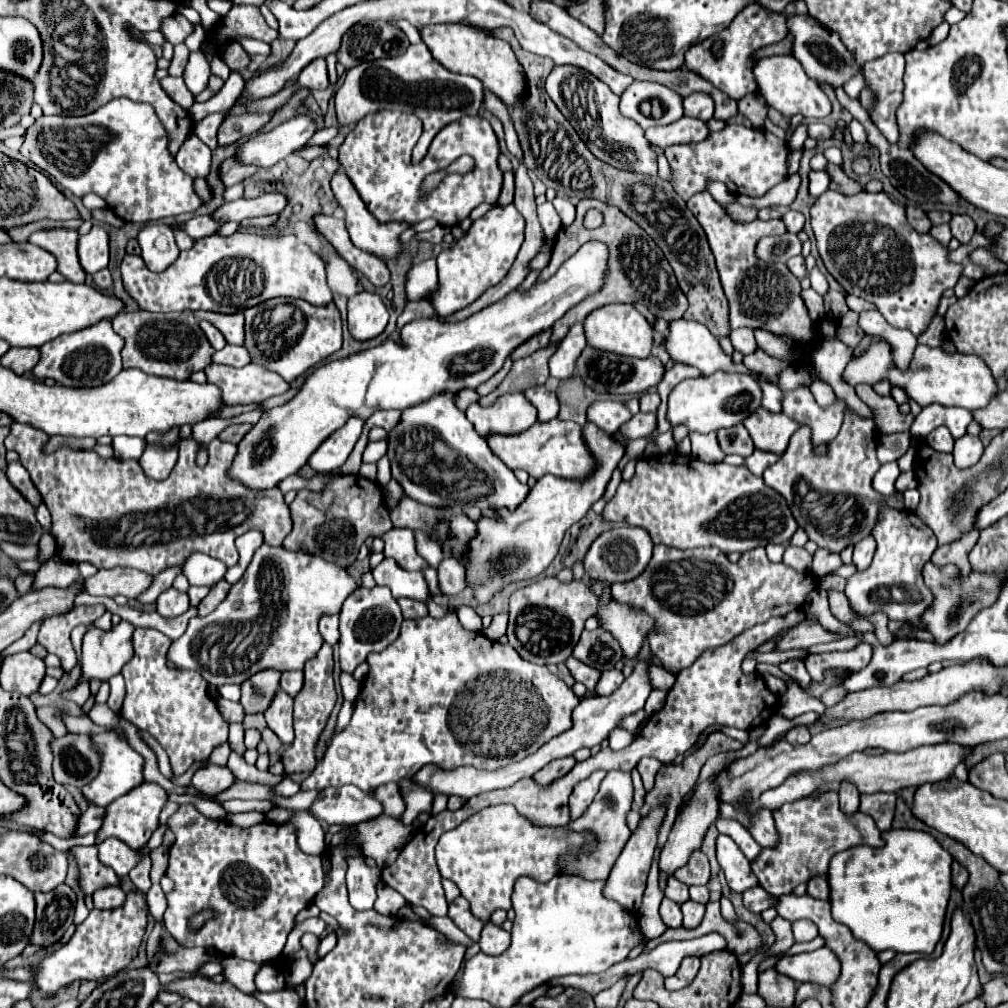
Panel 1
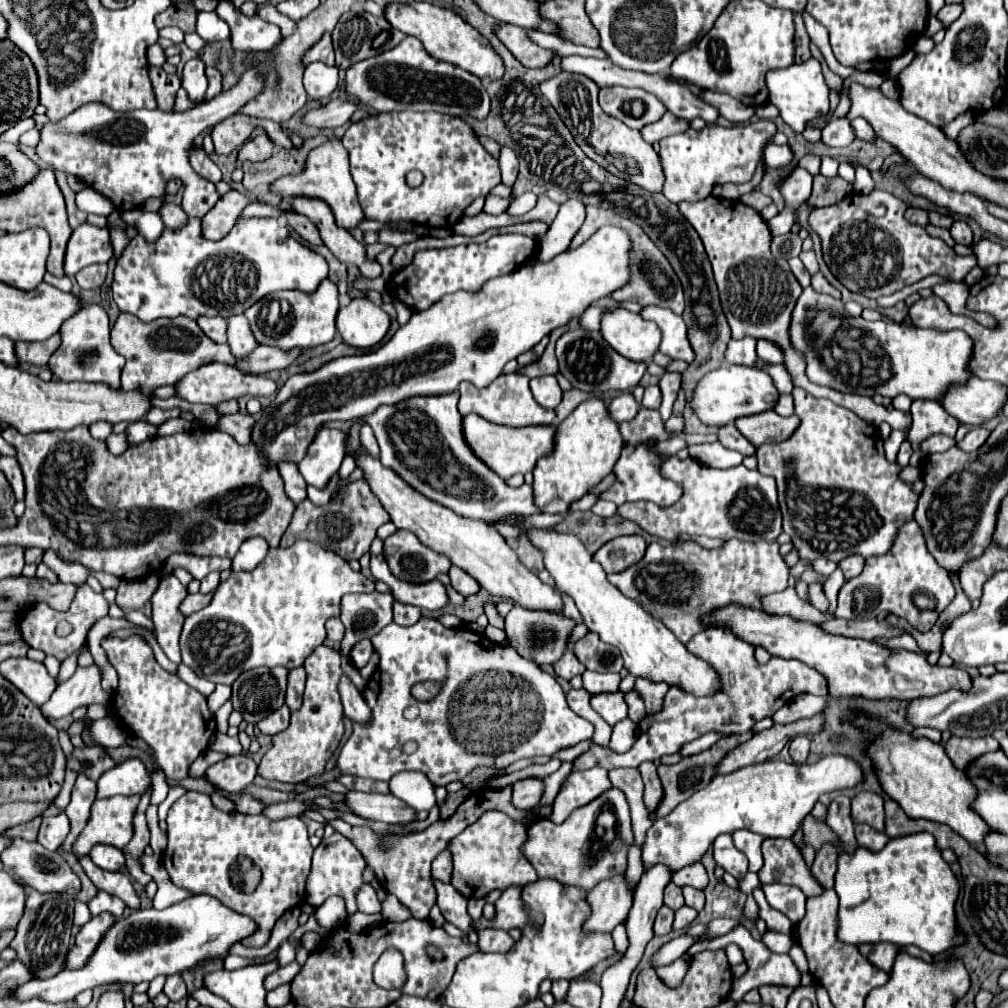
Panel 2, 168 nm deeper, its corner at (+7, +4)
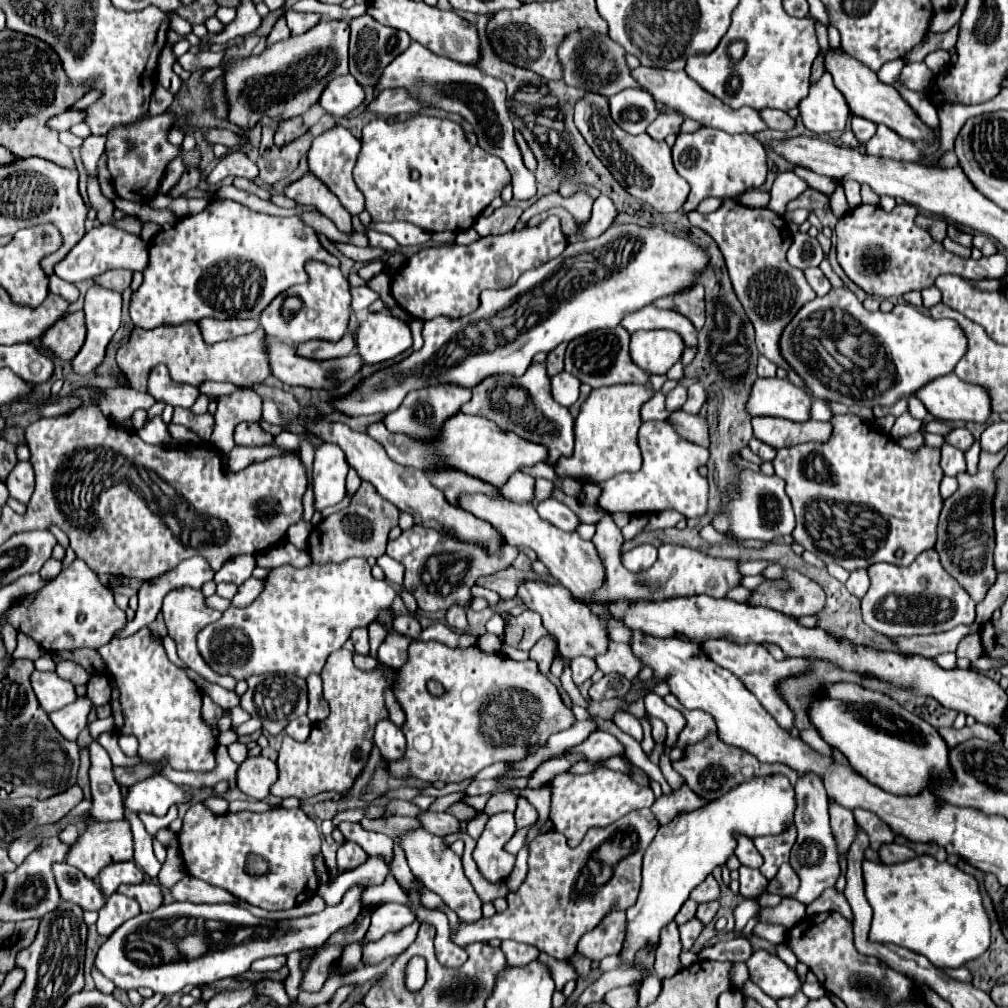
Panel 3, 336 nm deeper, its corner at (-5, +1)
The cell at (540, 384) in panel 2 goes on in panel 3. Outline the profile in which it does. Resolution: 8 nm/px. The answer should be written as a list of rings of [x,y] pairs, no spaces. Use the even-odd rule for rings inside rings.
[[[560,372],[552,378],[552,398],[560,402],[560,406],[570,408],[578,400],[580,394],[578,388],[580,388],[580,380],[576,380],[572,374]]]

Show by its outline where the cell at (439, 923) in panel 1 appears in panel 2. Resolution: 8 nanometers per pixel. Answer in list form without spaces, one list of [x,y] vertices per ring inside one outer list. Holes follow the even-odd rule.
[[[386,893],[382,901],[382,911],[384,911],[384,921],[402,921],[410,917],[410,911],[404,905],[400,905],[400,901],[392,893]]]

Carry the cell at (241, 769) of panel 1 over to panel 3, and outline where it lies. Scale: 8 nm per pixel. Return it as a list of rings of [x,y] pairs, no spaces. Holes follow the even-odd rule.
[[[184,586],[184,588],[176,588],[176,590],[168,592],[168,596],[164,598],[164,604],[162,604],[162,614],[164,614],[164,622],[166,622],[166,626],[168,626],[168,634],[170,634],[170,638],[176,642],[180,660],[182,660],[188,668],[192,668],[194,672],[198,672],[202,678],[206,678],[208,682],[218,684],[218,686],[222,686],[222,688],[226,688],[226,690],[234,690],[236,680],[234,680],[232,676],[220,676],[220,674],[212,672],[212,670],[208,668],[208,664],[202,660],[202,656],[200,656],[200,652],[198,652],[198,648],[196,648],[196,634],[198,634],[206,624],[218,620],[218,618],[222,616],[222,612],[216,612],[216,610],[206,608],[206,606],[204,606],[204,596],[202,596],[202,592],[196,590],[196,588]]]

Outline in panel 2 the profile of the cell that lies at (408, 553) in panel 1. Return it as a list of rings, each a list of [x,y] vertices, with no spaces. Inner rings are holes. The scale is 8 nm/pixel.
[[[396,531],[384,541],[384,559],[394,577],[416,585],[434,581],[452,567],[446,555],[438,555],[430,547],[424,547],[410,531]]]

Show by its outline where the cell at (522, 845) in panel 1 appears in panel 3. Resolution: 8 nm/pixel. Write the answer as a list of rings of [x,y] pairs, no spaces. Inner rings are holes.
[[[498,812],[488,818],[486,828],[476,842],[476,848],[472,852],[474,862],[478,864],[480,874],[492,884],[506,880],[512,874],[516,856],[506,852],[504,846],[512,838],[514,832],[516,832],[514,814]]]

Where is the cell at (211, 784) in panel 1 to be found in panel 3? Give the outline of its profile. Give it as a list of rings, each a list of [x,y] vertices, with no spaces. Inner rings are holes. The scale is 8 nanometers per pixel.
[[[254,756],[254,758],[246,758],[236,772],[236,780],[238,780],[238,788],[256,800],[266,798],[270,792],[270,784],[278,778],[278,768],[276,762],[272,762],[266,756]]]

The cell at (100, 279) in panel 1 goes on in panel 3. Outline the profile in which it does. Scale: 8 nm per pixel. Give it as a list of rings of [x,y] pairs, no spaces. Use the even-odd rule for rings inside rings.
[[[108,270],[108,274],[100,274],[94,278],[94,282],[100,282],[100,286],[122,292],[124,288],[130,286],[132,272],[130,270]]]

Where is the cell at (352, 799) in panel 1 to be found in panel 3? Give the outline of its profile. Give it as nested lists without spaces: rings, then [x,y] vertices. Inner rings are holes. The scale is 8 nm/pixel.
[[[426,810],[426,812],[420,812],[416,816],[416,820],[422,824],[424,830],[428,830],[436,836],[458,832],[458,820],[448,812],[430,812],[430,810]]]

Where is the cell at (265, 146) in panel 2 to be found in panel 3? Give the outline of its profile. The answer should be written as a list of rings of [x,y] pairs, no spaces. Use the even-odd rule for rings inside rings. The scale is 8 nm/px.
[[[300,116],[290,118],[290,120],[284,120],[284,122],[280,122],[280,126],[278,126],[278,130],[276,130],[274,142],[276,142],[278,146],[286,146],[286,142],[300,138],[300,134],[304,134],[306,130],[308,130],[308,128],[302,124],[302,118],[300,118]]]

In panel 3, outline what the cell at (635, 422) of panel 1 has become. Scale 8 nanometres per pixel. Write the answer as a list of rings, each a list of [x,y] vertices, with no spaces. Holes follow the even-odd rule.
[[[676,410],[670,414],[668,422],[674,426],[674,430],[682,438],[696,442],[700,446],[708,446],[708,424],[702,416],[694,416],[694,414],[688,414],[684,410]]]

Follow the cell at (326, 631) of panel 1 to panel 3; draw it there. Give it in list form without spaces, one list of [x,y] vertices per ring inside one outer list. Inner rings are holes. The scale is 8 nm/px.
[[[366,628],[352,630],[350,640],[354,642],[354,648],[358,654],[368,654],[368,630]]]

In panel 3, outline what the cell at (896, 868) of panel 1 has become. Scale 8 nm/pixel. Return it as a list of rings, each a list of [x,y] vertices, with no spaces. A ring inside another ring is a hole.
[[[920,854],[900,864],[882,864],[864,860],[864,882],[866,898],[874,910],[870,940],[872,942],[890,942],[902,948],[908,948],[916,954],[926,956],[938,968],[958,968],[966,962],[982,956],[990,946],[990,922],[982,908],[982,896],[974,876],[954,868],[948,862],[938,862],[934,856]]]

